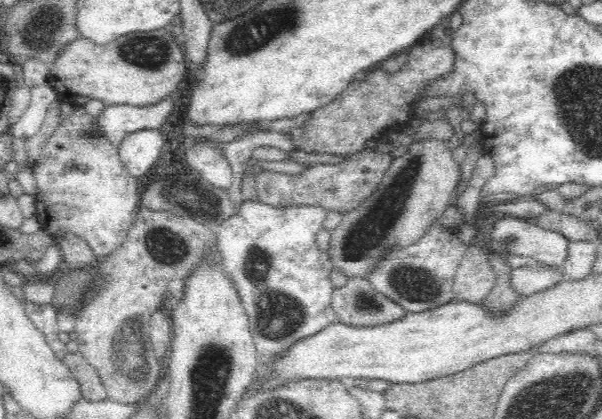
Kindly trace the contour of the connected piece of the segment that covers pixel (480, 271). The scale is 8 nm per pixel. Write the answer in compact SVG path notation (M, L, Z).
M471 246L455 276L455 302L483 304L495 286L493 280L495 274L489 266L489 256L483 248Z

